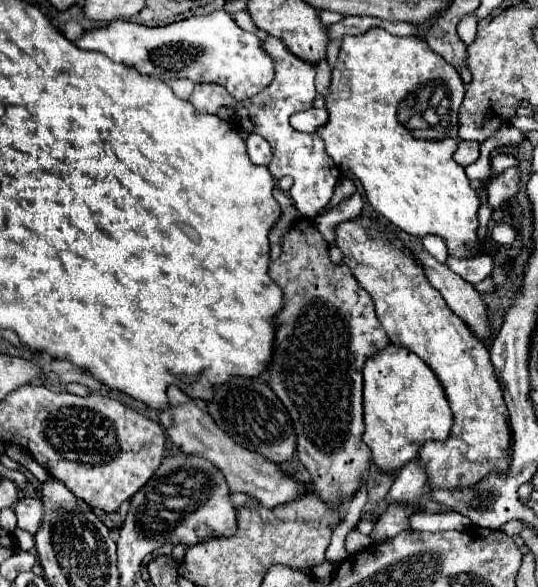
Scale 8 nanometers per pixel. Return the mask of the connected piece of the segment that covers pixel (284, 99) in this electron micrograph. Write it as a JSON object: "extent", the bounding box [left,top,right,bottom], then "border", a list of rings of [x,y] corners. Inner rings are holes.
{"extent":[190,36,340,220],"border":[[[268,36],[264,40],[264,50],[274,60],[276,78],[260,94],[252,96],[250,100],[234,102],[232,96],[218,84],[196,84],[194,92],[190,94],[190,102],[194,104],[194,108],[198,112],[204,112],[204,114],[216,114],[220,108],[228,108],[238,118],[238,124],[236,124],[238,130],[256,132],[256,134],[264,136],[274,150],[274,158],[270,162],[268,170],[272,172],[272,176],[276,180],[280,180],[284,176],[294,178],[290,198],[294,200],[294,206],[298,208],[298,212],[304,218],[312,220],[330,202],[330,198],[334,194],[334,186],[336,186],[338,176],[340,176],[340,170],[336,168],[336,164],[328,162],[328,154],[324,150],[324,140],[320,140],[320,136],[316,136],[316,132],[314,134],[298,132],[288,122],[288,118],[294,112],[300,112],[300,110],[314,106],[314,96],[316,96],[316,90],[314,90],[316,70],[314,68],[316,66],[290,54],[288,48],[284,44],[280,44],[280,40],[274,36]]]}

